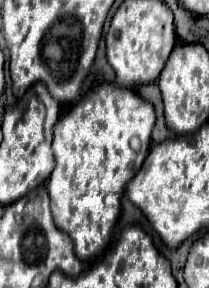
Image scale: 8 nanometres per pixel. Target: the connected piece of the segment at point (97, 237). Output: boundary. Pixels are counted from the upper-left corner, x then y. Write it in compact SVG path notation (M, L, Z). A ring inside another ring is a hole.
M107 83L83 97L57 121L53 137L55 169L47 181L51 213L55 225L71 237L75 255L83 263L101 257L107 251L121 211L125 185L149 153L153 125L155 111L151 103L129 89L117 89ZM133 135L141 137L139 153L129 145Z

